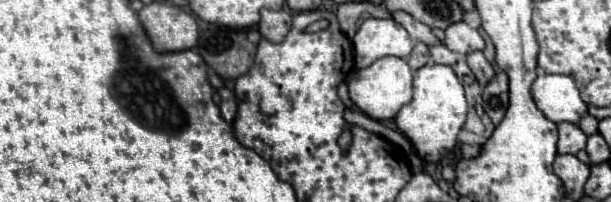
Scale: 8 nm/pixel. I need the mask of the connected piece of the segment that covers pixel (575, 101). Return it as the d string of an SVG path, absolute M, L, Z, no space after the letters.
M538 75L532 83L532 97L538 109L554 123L578 123L586 115L586 103L568 75Z

